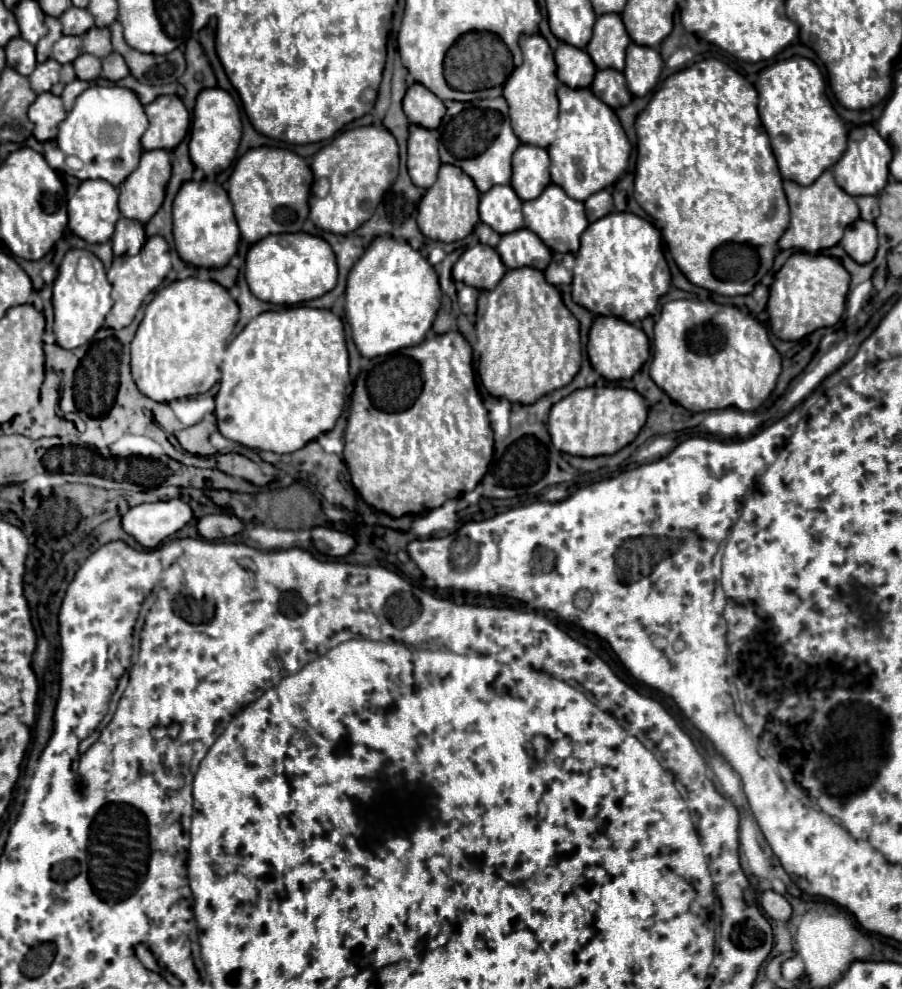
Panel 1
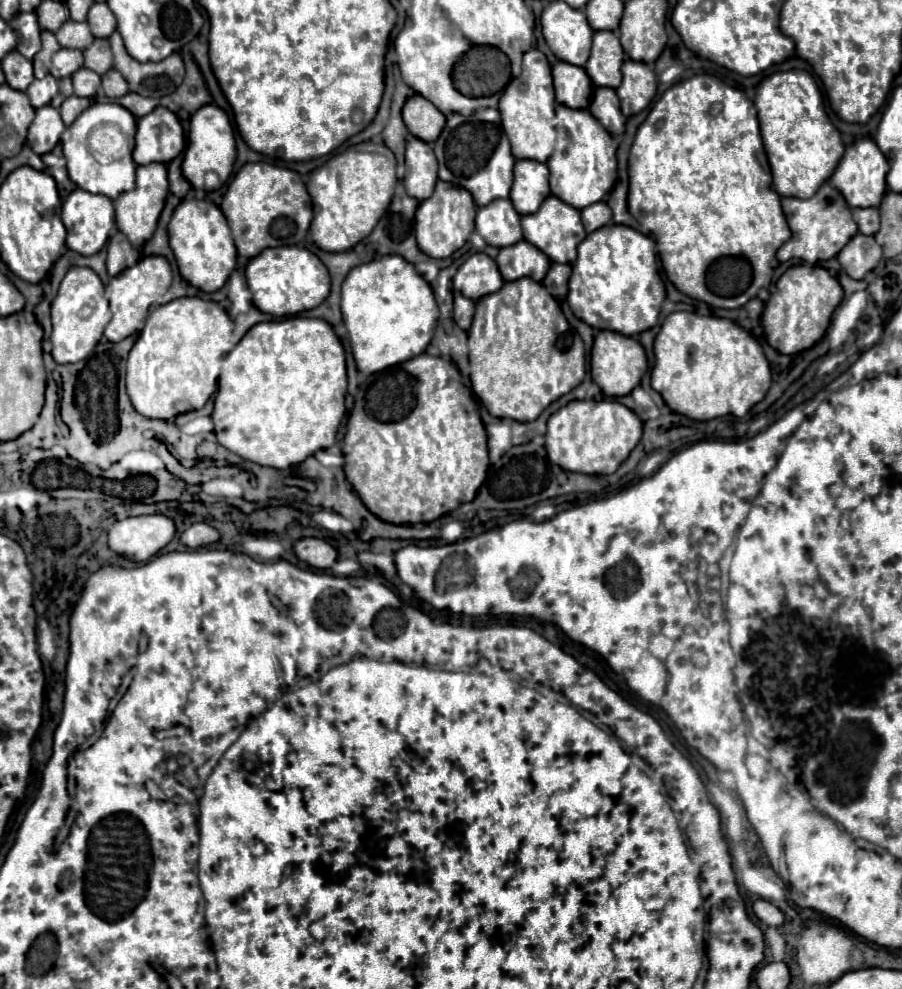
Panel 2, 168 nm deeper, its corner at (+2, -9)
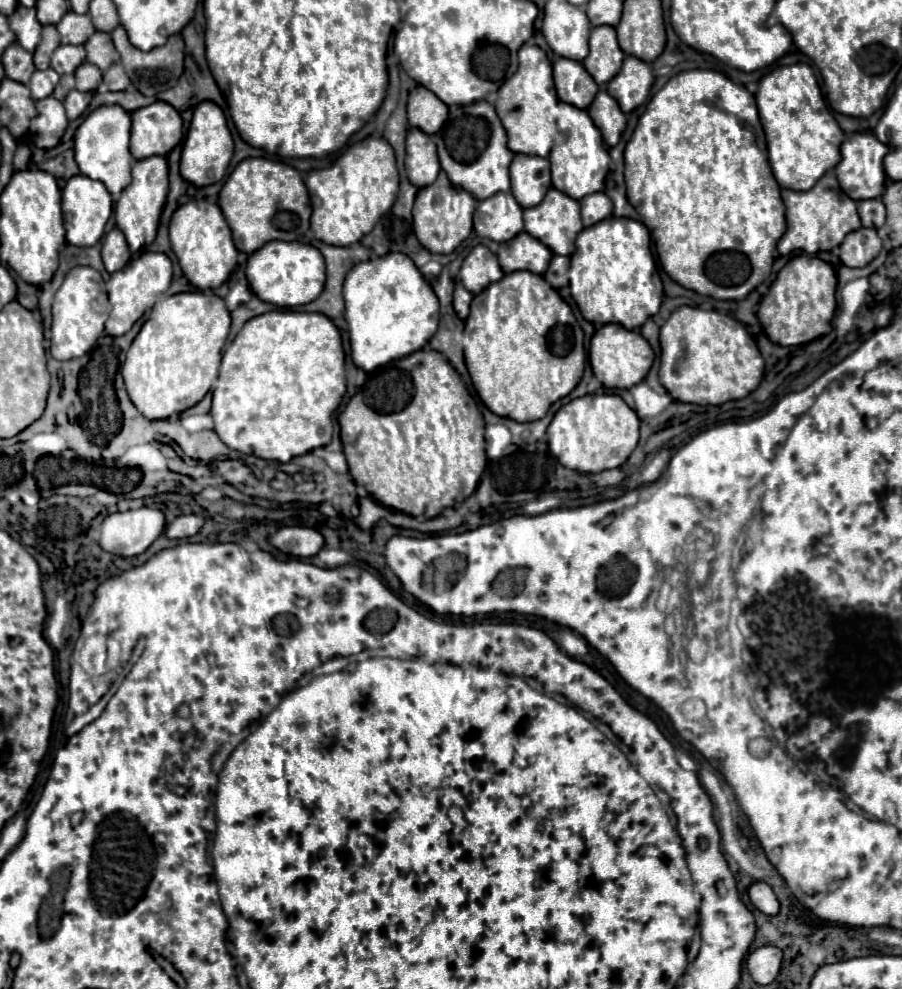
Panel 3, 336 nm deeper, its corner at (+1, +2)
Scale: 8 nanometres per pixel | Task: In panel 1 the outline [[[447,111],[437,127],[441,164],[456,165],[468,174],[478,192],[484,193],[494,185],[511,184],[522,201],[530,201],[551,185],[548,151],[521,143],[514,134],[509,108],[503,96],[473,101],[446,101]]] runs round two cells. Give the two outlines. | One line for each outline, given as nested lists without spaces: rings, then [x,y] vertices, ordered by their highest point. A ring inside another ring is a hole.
[[[503,96],[473,101],[446,101],[447,111],[437,127],[441,164],[456,165],[468,174],[478,192],[484,193],[494,185],[511,184],[511,160],[521,145],[509,119],[509,108]]]
[[[521,143],[514,151],[511,167],[511,187],[522,201],[530,201],[551,185],[551,168],[548,151],[534,145]]]

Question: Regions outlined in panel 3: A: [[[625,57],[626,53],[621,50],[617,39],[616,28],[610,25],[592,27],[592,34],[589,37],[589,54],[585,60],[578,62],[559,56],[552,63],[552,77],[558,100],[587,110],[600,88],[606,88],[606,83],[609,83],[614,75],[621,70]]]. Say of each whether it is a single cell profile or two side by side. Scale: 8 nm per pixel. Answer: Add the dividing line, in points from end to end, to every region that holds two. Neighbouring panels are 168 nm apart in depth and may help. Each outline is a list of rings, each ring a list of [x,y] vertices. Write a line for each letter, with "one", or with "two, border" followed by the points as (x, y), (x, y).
A: two, border (582, 62), (584, 69), (600, 87)

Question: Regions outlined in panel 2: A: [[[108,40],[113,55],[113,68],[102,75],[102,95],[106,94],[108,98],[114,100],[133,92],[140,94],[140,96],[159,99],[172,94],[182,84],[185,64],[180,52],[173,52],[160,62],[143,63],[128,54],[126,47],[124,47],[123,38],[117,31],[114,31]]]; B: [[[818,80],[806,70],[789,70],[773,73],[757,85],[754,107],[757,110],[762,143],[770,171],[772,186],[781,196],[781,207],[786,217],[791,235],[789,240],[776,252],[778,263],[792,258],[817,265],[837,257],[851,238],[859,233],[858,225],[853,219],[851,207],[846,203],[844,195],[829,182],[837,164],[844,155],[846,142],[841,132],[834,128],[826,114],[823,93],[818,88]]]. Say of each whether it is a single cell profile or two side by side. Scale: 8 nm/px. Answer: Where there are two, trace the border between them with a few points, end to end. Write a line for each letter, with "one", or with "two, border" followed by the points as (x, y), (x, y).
A: two, border (113, 68), (119, 71), (129, 91)
B: two, border (828, 181), (810, 197), (781, 197)

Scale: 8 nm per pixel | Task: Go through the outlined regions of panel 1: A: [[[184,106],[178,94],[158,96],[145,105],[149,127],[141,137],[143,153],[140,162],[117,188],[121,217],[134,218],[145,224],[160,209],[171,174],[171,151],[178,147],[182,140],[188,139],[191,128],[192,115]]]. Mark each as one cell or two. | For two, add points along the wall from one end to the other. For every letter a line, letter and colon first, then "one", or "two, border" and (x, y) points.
A: two, border (143, 150), (165, 148), (170, 152)

